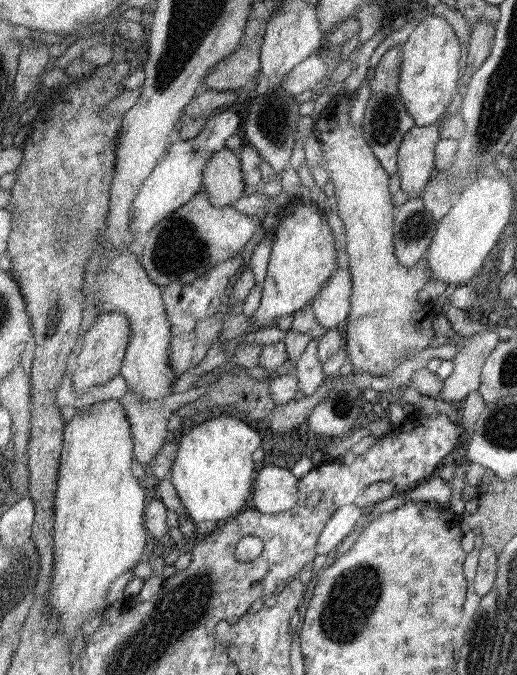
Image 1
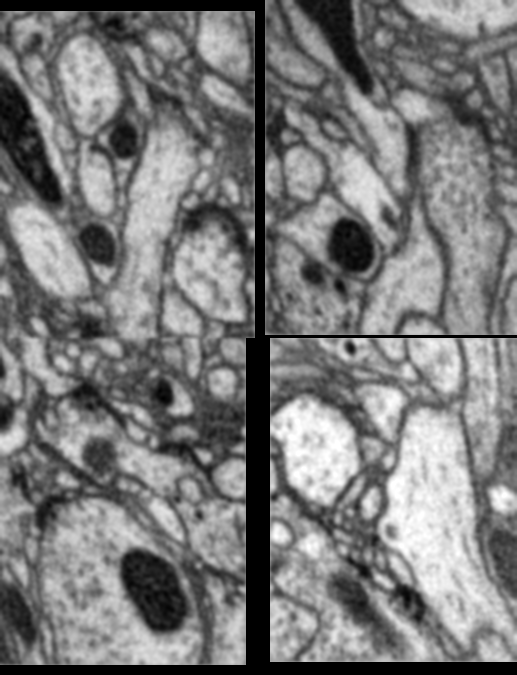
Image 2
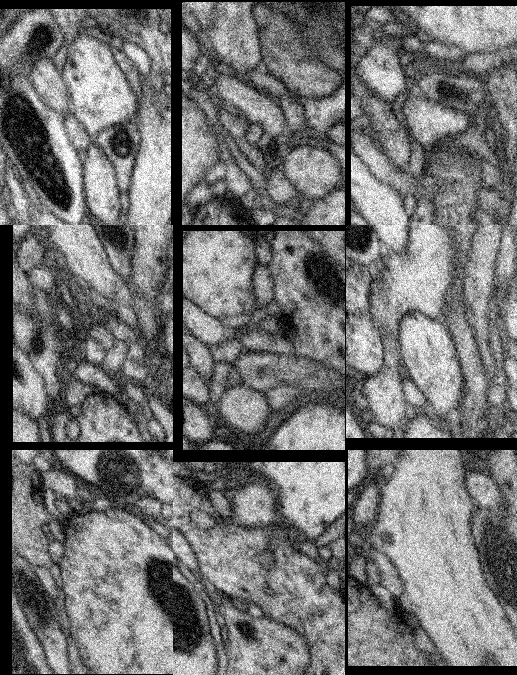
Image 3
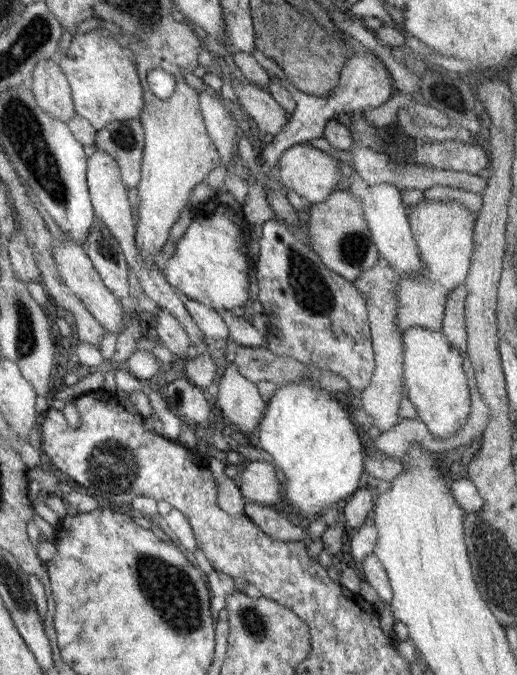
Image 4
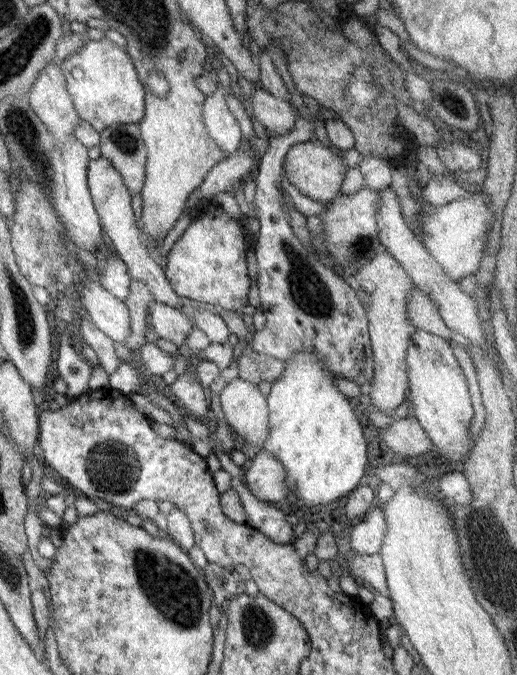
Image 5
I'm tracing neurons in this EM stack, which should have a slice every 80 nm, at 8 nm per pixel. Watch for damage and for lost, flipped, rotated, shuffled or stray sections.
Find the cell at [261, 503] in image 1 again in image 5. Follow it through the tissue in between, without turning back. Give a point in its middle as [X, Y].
[267, 478]

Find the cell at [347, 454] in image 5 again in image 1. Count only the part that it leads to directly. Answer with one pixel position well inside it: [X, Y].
[212, 472]

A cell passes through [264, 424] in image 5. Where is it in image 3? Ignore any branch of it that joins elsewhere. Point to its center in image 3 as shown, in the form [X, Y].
[243, 410]

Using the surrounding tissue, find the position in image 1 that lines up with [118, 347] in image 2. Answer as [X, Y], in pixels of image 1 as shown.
[385, 357]

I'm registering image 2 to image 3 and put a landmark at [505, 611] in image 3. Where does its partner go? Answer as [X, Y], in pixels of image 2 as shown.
[509, 603]

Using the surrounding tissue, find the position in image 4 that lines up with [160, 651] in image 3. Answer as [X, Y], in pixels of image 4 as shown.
[147, 652]

